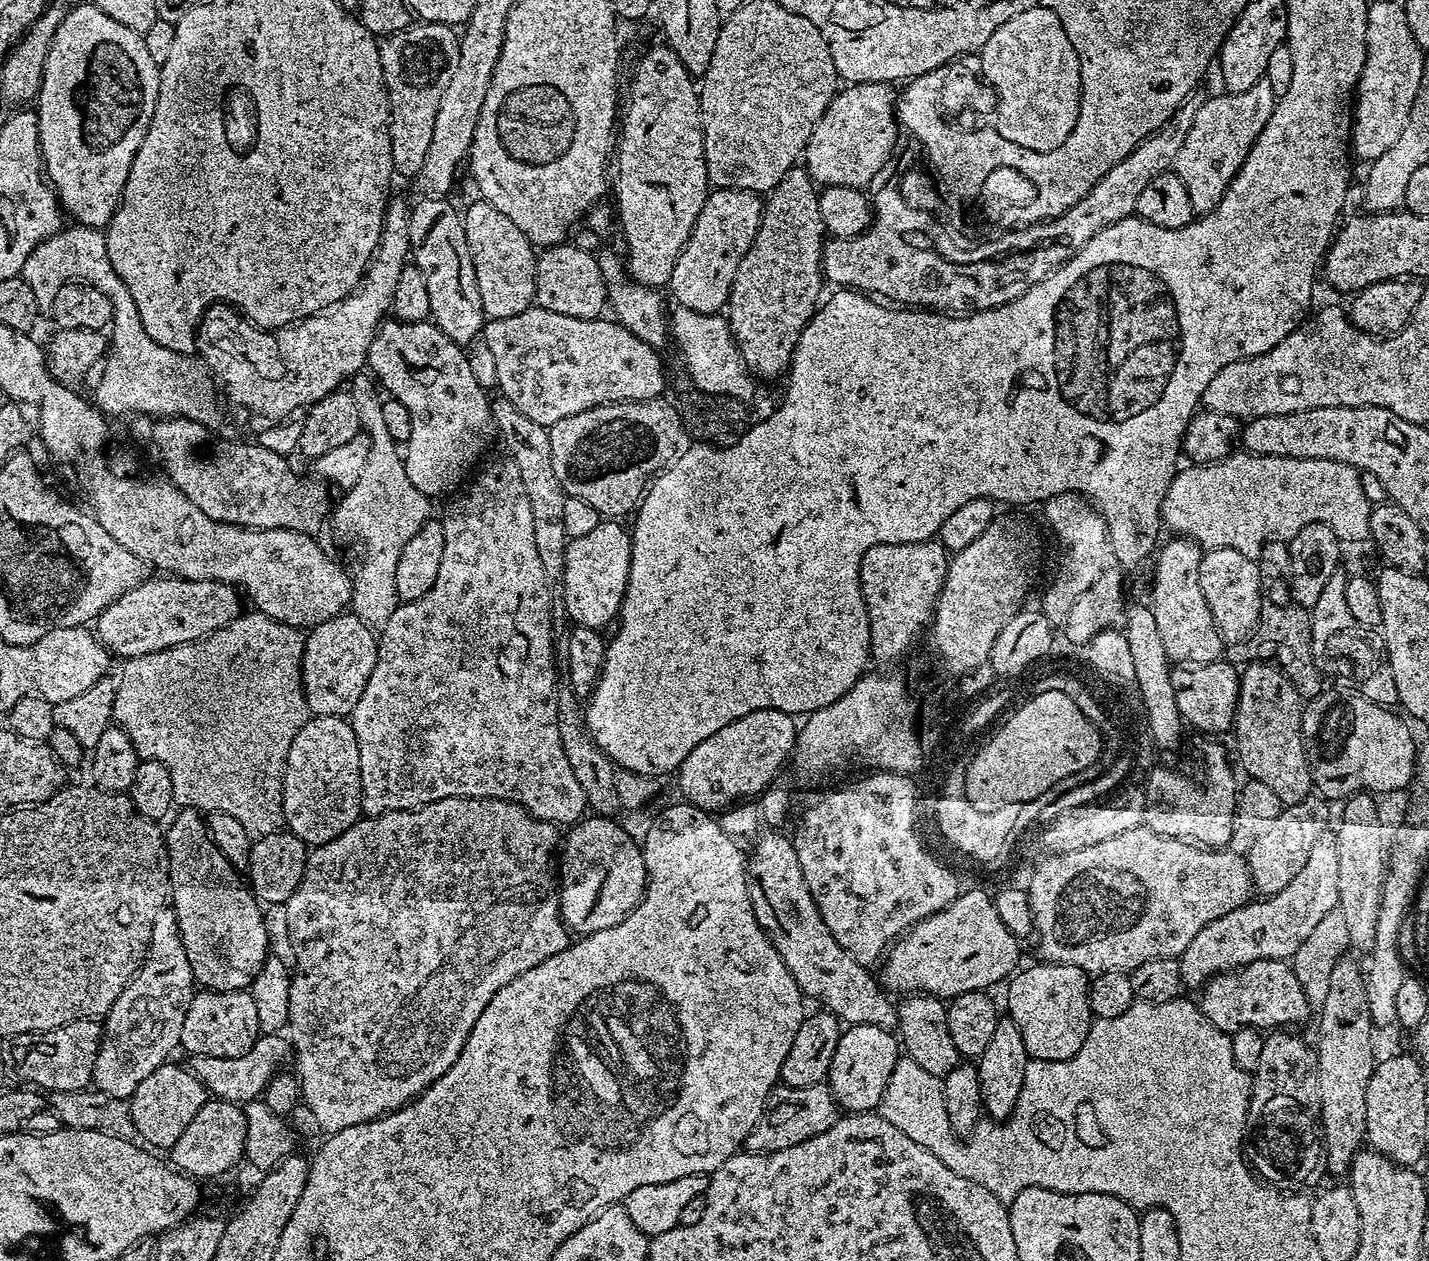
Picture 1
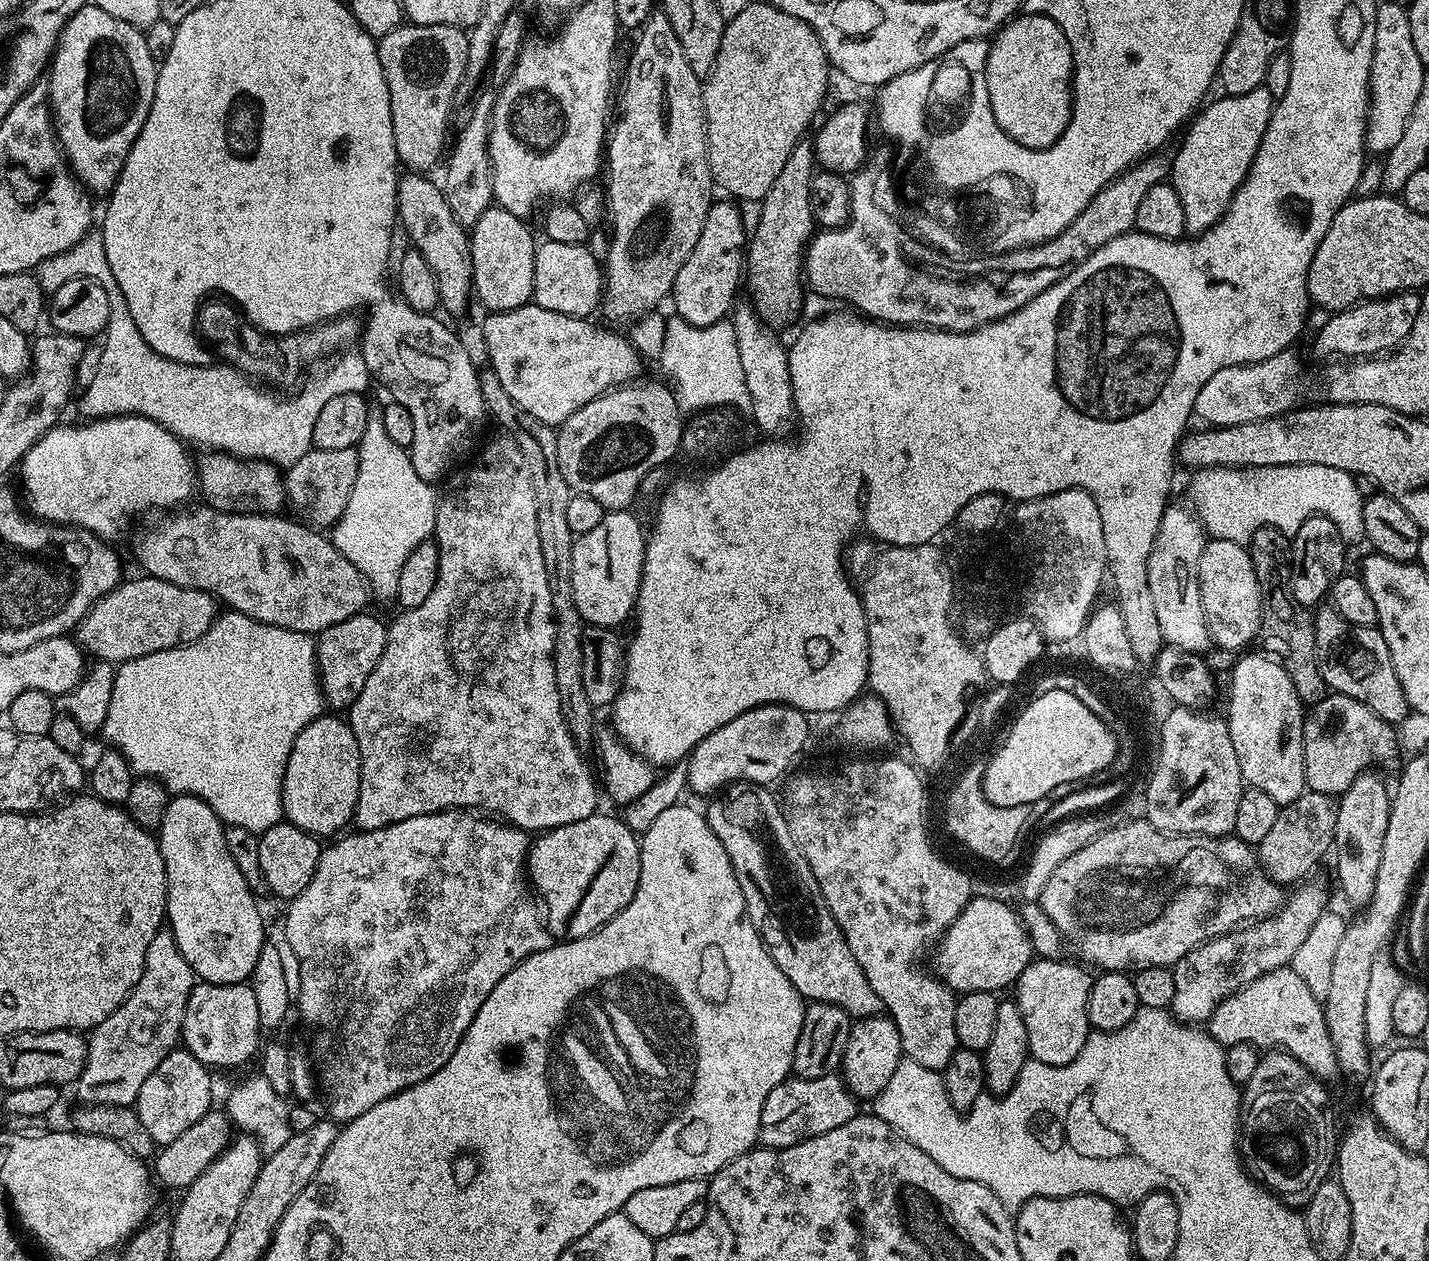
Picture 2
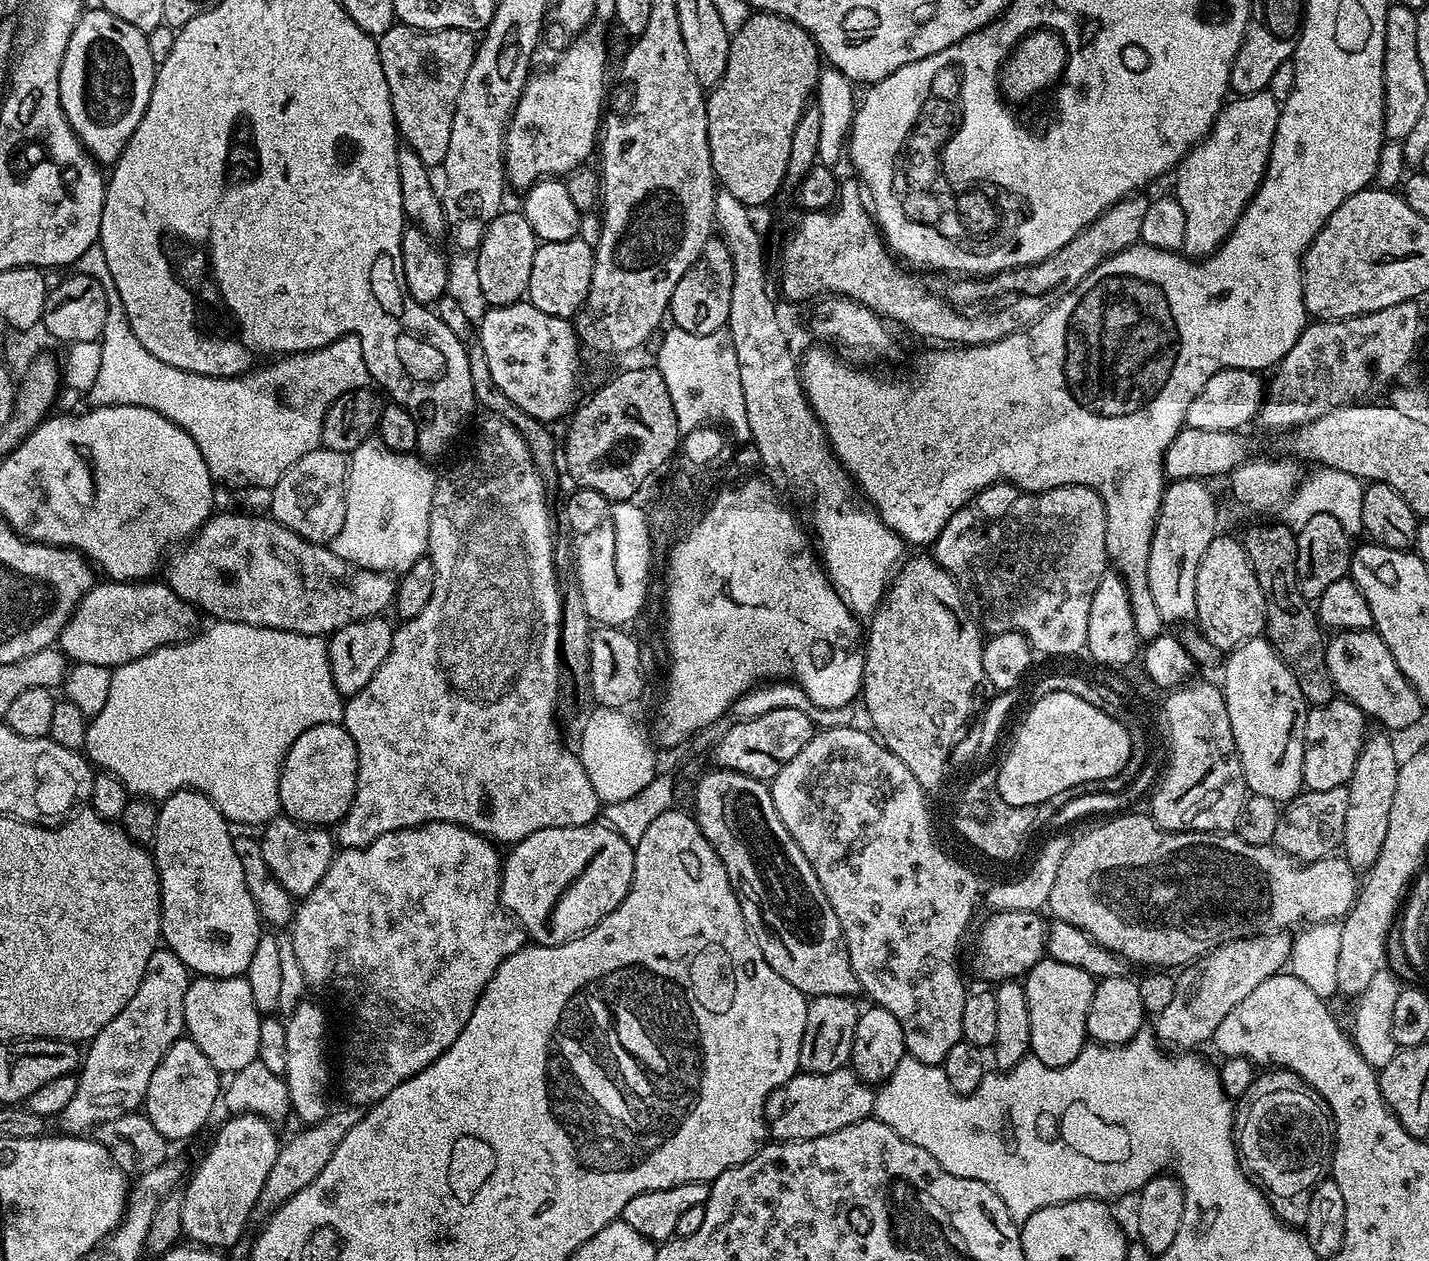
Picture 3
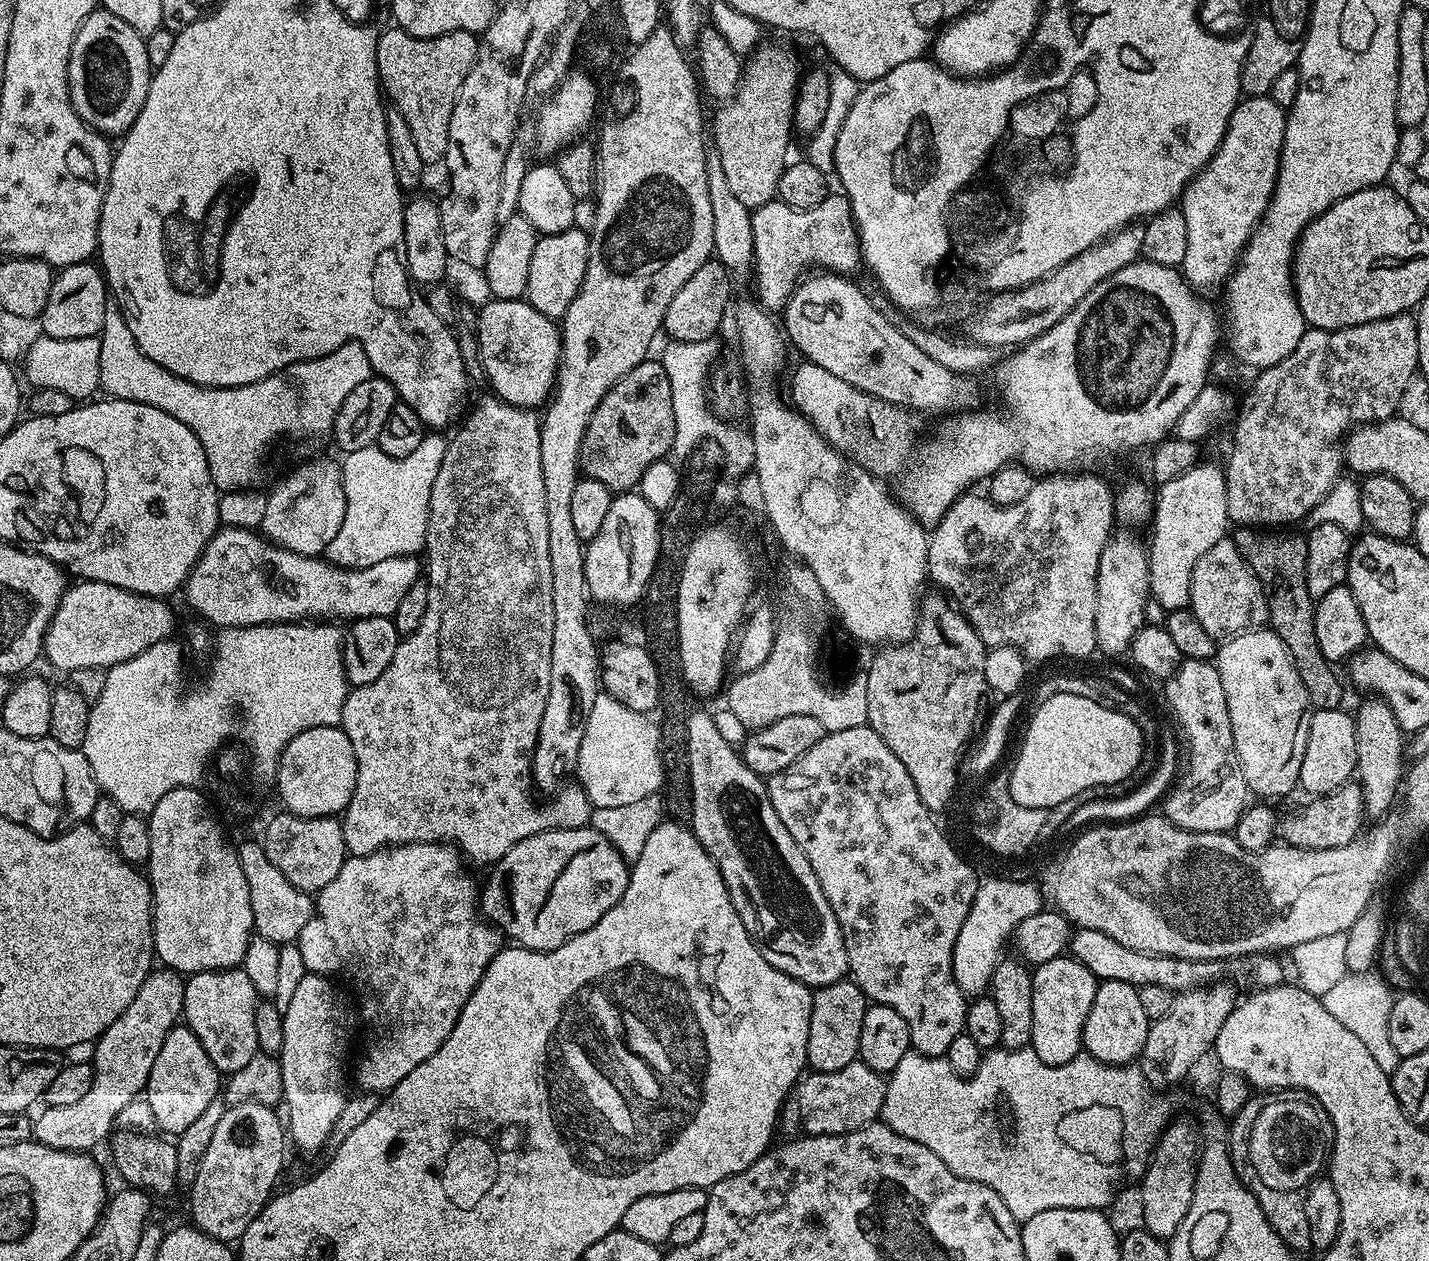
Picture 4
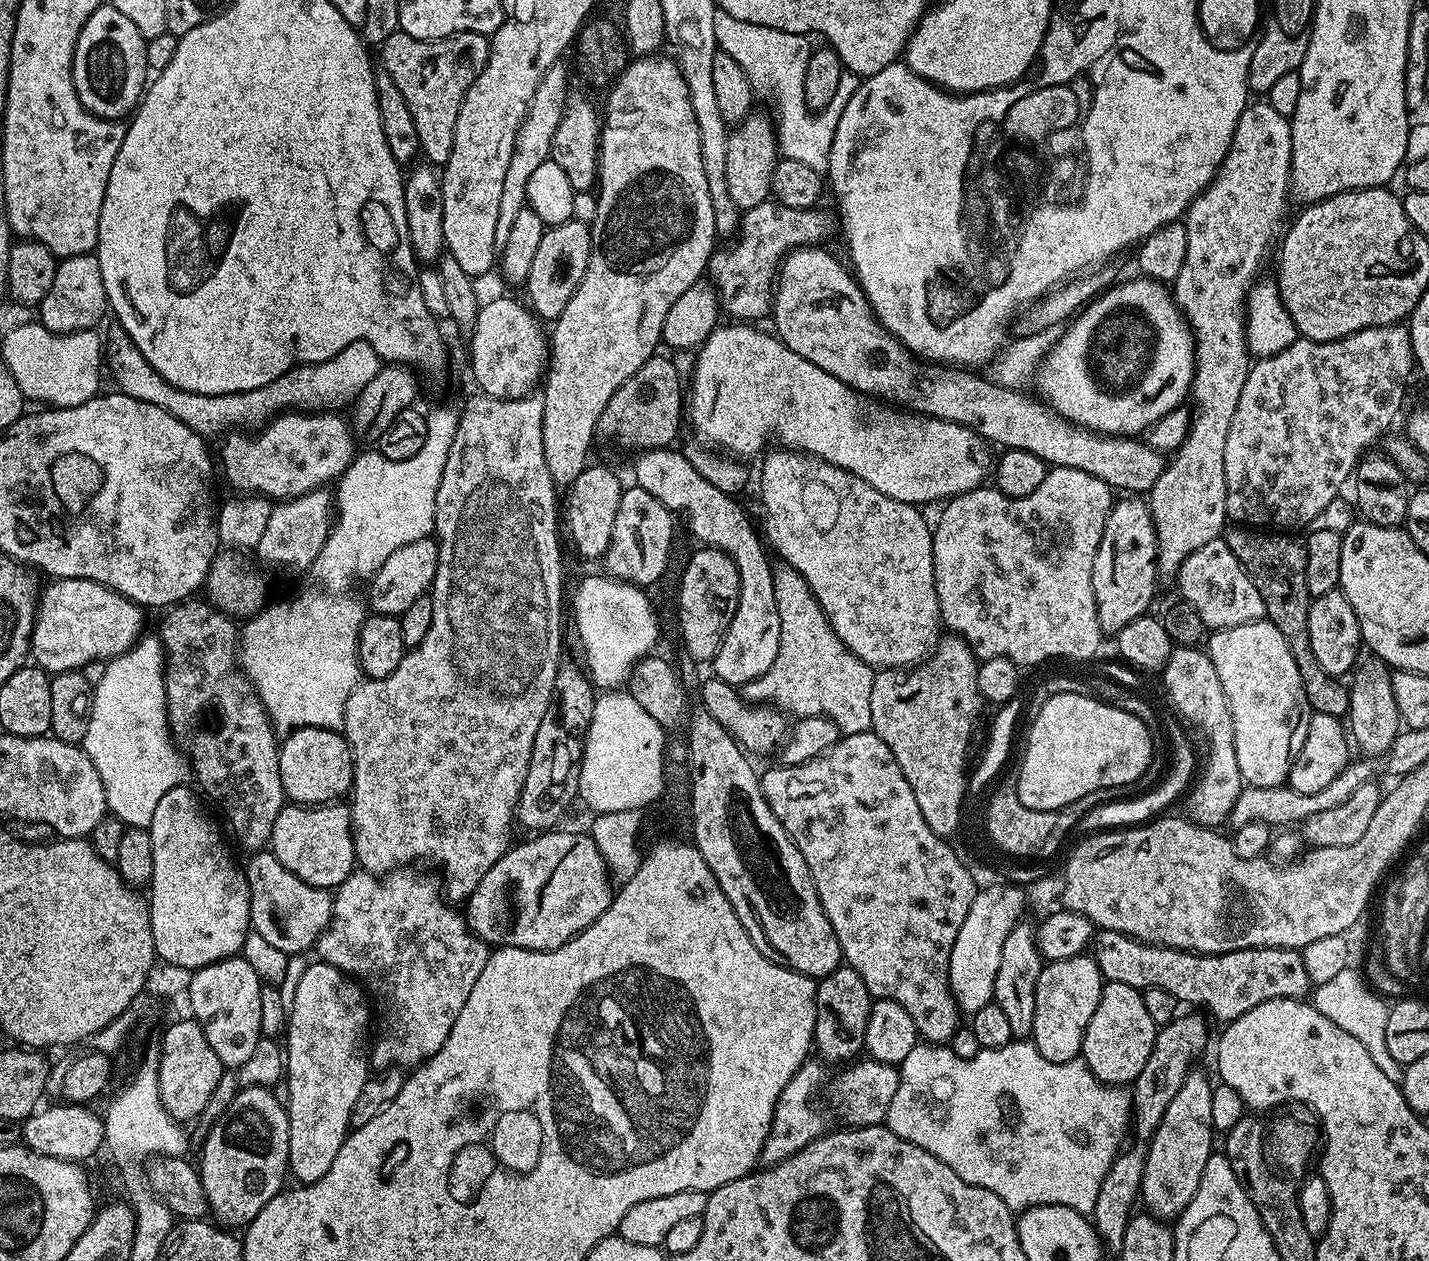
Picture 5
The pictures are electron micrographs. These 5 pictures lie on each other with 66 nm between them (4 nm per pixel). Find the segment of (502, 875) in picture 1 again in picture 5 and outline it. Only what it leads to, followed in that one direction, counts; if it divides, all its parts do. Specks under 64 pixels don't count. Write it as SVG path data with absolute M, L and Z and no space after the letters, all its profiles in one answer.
M363 870L353 871L346 882L335 889L332 921L315 946L323 963L332 964L355 978L370 997L374 1009L370 1064L376 1070L411 1069L429 1060L444 1045L490 955L489 945L469 928L467 919L446 902L437 881L435 884L430 877L412 871L416 870L397 870L383 878Z

